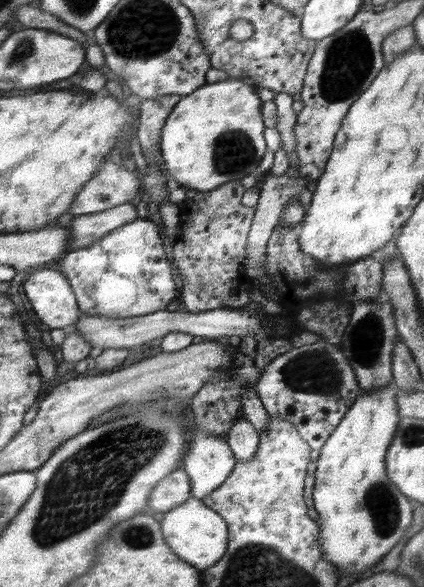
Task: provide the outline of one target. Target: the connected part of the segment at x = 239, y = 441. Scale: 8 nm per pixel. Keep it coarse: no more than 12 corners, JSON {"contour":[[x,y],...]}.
{"contour":[[245,416],[229,428],[229,445],[239,462],[259,449],[258,429]]}

